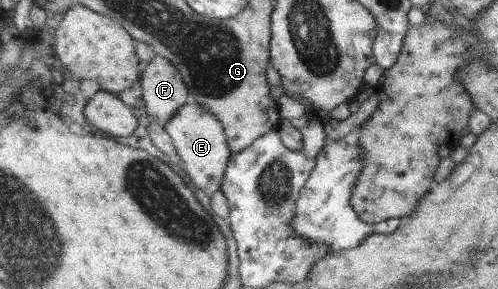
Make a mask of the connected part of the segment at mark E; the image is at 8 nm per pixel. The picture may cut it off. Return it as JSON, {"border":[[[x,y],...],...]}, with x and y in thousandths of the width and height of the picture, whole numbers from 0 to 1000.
{"border":[[[384,346],[355,381],[329,443],[347,478],[355,547],[361,547],[378,585],[388,637],[420,675],[444,657],[456,574],[462,571],[462,543],[468,533],[446,419],[408,370],[408,360]]]}

